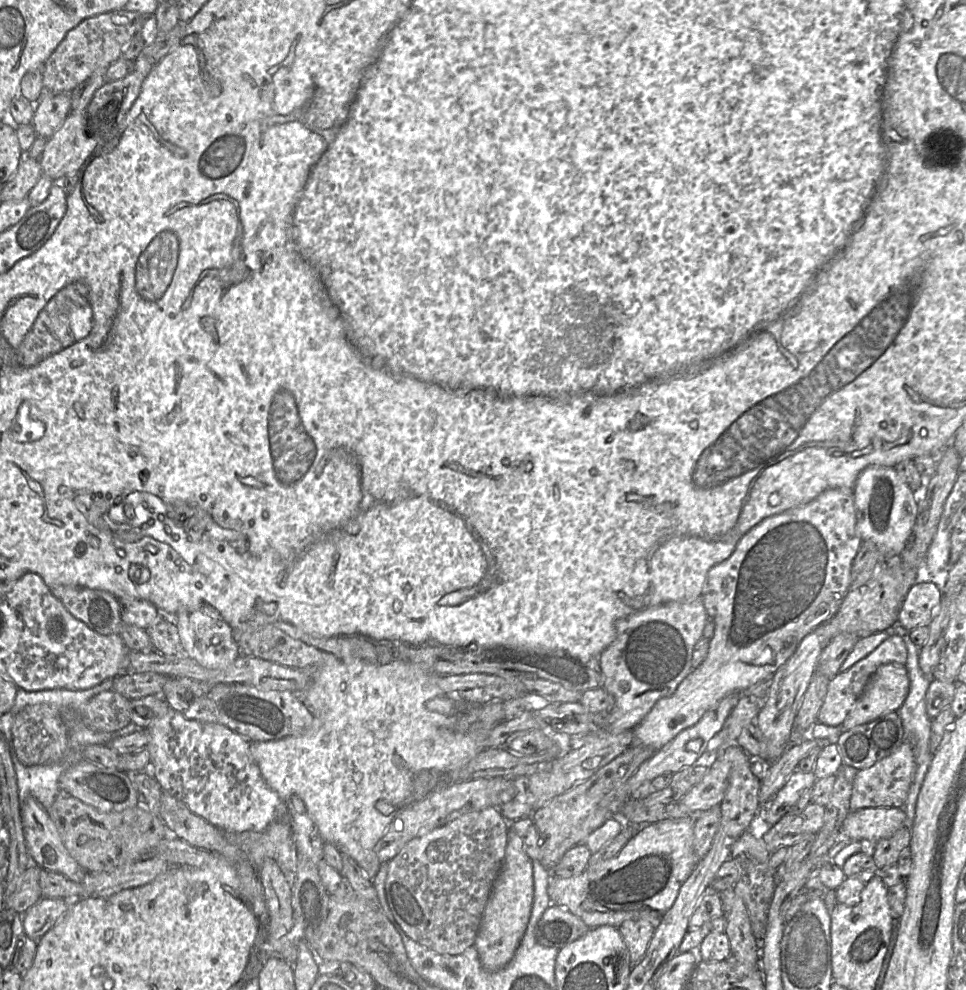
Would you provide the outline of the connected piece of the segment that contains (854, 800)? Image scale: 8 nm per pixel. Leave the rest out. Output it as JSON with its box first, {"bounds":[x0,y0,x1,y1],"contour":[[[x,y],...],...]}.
{"bounds":[850,741,915,811],"contour":[[[903,741],[894,753],[878,761],[870,768],[861,769],[857,772],[850,799],[851,811],[862,808],[903,808],[915,770],[914,751],[908,741]]]}

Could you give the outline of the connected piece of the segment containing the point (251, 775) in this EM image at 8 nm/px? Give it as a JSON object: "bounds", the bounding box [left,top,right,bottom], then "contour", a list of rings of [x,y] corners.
{"bounds":[144,706,286,834],"contour":[[[168,706],[167,712],[154,720],[146,731],[149,735],[146,748],[150,754],[150,764],[144,770],[154,776],[164,791],[169,792],[212,825],[228,834],[263,832],[273,821],[286,814],[285,802],[266,784],[251,755],[251,742],[227,726],[188,719]]]}

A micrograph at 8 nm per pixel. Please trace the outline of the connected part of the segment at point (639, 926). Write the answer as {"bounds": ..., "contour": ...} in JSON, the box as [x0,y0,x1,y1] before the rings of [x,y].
{"bounds":[619,919,656,966],"contour":[[[647,919],[626,920],[619,931],[628,947],[632,966],[645,956],[656,927]]]}

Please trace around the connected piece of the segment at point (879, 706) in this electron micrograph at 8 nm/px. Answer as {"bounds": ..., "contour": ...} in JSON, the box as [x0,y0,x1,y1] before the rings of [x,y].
{"bounds":[841,662,910,730],"contour":[[[893,662],[880,666],[871,676],[841,727],[849,730],[899,710],[909,690],[910,680],[905,665]]]}

